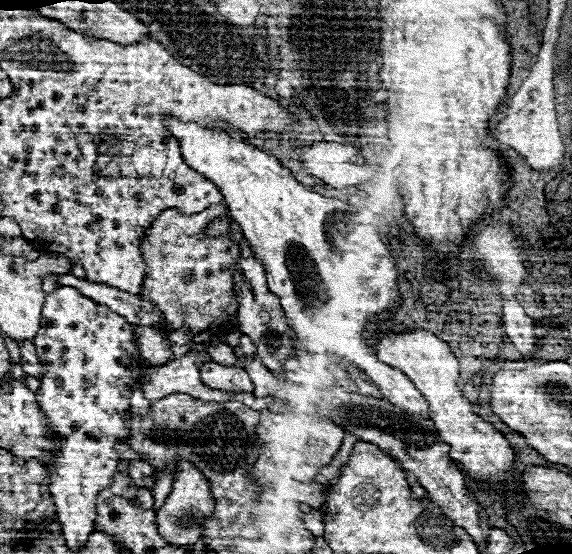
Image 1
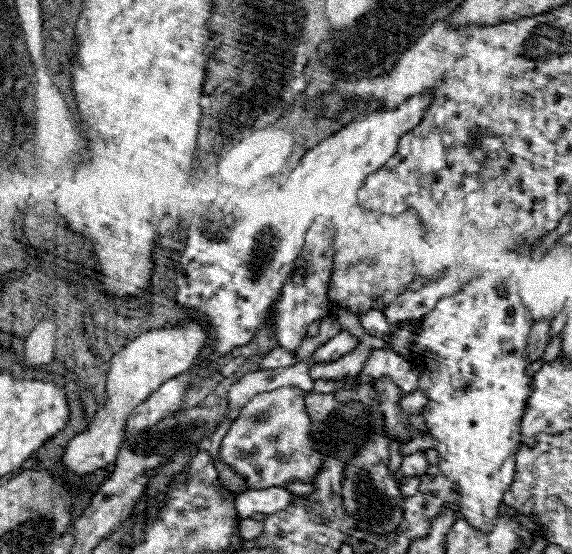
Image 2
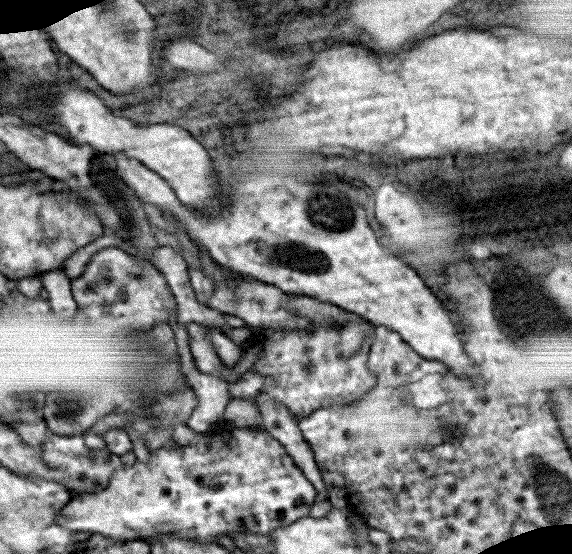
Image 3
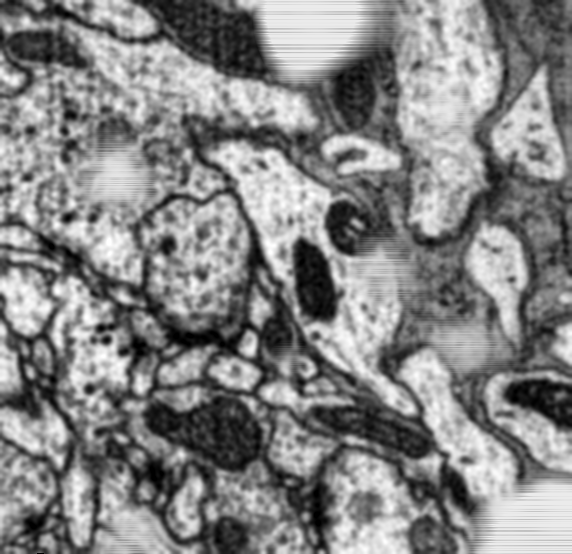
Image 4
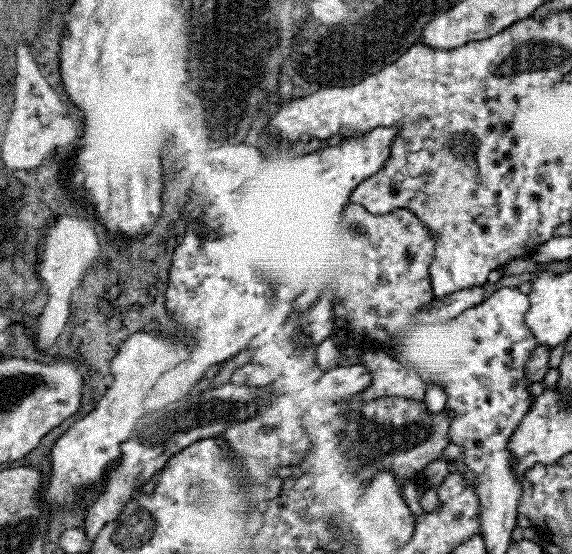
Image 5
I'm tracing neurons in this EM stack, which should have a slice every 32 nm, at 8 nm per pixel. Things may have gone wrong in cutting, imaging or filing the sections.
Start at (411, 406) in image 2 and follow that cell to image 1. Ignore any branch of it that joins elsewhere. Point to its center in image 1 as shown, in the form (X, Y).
(139, 407)

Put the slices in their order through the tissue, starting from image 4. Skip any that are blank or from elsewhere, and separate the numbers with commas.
4, 5, 1, 3, 2

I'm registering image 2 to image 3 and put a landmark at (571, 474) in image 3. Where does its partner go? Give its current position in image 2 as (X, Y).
(530, 23)

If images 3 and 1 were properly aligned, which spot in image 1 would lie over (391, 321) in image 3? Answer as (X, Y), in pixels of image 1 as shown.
(225, 187)

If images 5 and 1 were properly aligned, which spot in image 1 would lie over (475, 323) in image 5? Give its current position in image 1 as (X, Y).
(98, 321)

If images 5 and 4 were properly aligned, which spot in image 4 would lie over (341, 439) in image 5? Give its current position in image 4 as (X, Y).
(231, 426)

